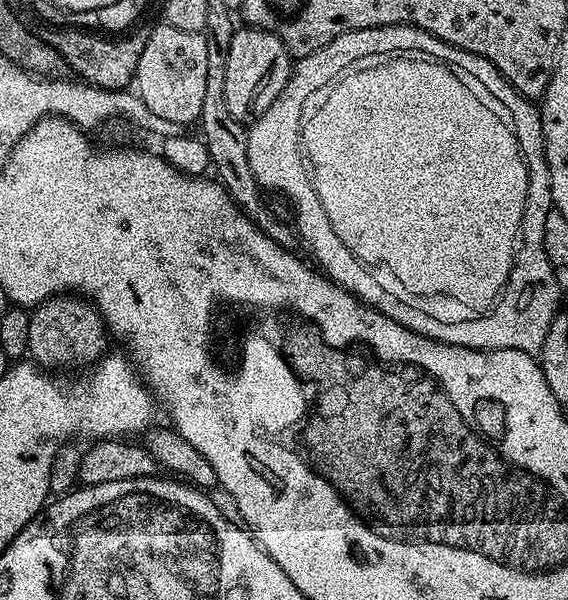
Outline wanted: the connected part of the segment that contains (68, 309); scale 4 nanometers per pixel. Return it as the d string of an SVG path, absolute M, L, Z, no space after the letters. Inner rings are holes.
M65 292L41 302L28 318L28 350L37 367L68 366L71 362L91 363L103 353L106 327L100 311L87 297Z

